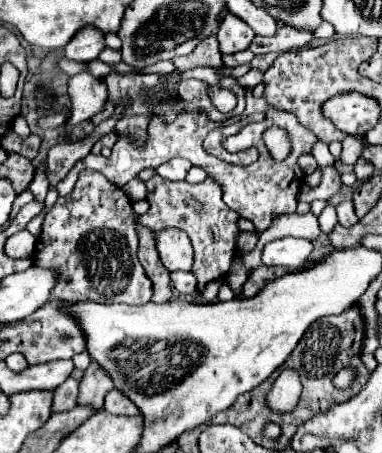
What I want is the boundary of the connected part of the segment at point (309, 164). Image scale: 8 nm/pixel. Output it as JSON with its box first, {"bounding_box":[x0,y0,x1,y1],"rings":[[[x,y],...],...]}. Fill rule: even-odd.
{"bounding_box":[297,154,318,175],"rings":[[[311,154],[301,155],[300,158],[298,159],[297,164],[303,170],[305,175],[312,174],[318,167],[315,158]]]}

